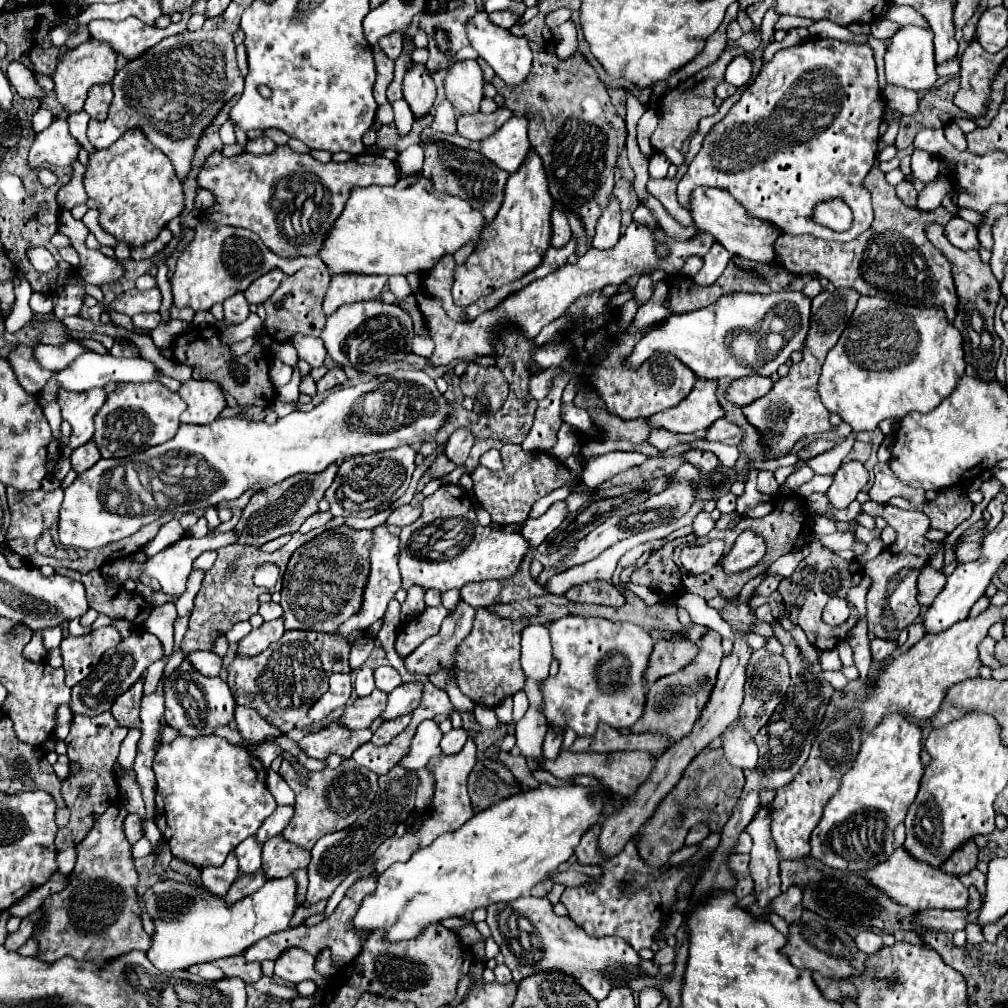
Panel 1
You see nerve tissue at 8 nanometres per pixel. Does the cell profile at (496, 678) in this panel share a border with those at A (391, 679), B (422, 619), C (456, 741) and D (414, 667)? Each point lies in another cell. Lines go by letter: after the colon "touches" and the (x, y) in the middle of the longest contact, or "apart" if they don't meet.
A: apart
B: apart
C: apart
D: touches (458, 647)

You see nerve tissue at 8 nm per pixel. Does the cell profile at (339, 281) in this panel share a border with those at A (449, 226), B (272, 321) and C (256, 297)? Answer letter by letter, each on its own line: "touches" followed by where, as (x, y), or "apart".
A: touches (361, 273)
B: touches (324, 295)
C: apart

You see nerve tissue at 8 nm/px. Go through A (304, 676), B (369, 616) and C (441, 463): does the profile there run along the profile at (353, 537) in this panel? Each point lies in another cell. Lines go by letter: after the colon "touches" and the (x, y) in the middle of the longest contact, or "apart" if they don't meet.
A: touches (311, 630)
B: touches (366, 583)
C: apart

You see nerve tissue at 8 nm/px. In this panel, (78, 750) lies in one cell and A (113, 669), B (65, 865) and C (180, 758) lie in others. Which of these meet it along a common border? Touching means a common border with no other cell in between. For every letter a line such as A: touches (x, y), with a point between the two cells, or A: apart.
A: touches (92, 716)
B: touches (65, 849)
C: apart

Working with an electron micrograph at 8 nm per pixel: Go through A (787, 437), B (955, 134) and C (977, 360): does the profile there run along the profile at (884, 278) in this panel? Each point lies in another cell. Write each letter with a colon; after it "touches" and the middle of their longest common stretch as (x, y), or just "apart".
A: touches (848, 287)
B: apart
C: touches (949, 261)

